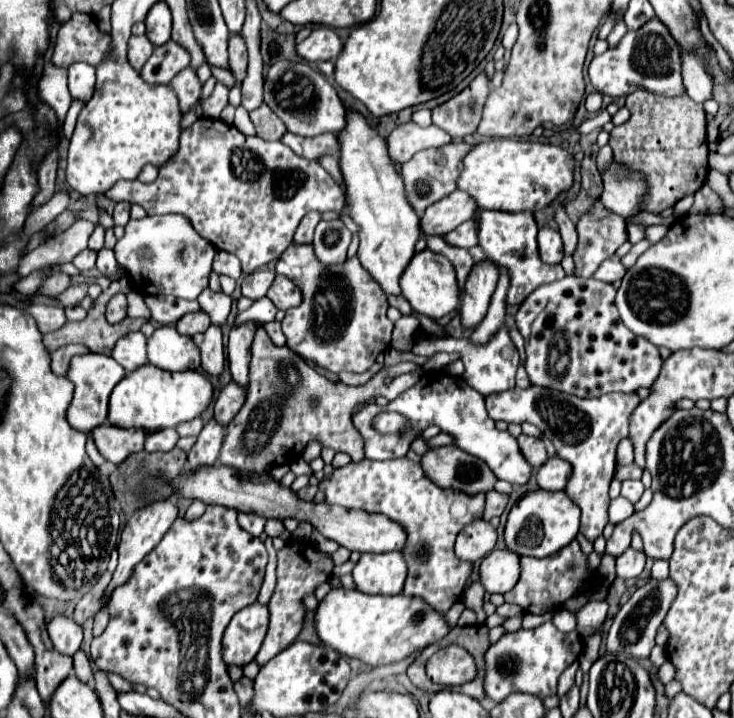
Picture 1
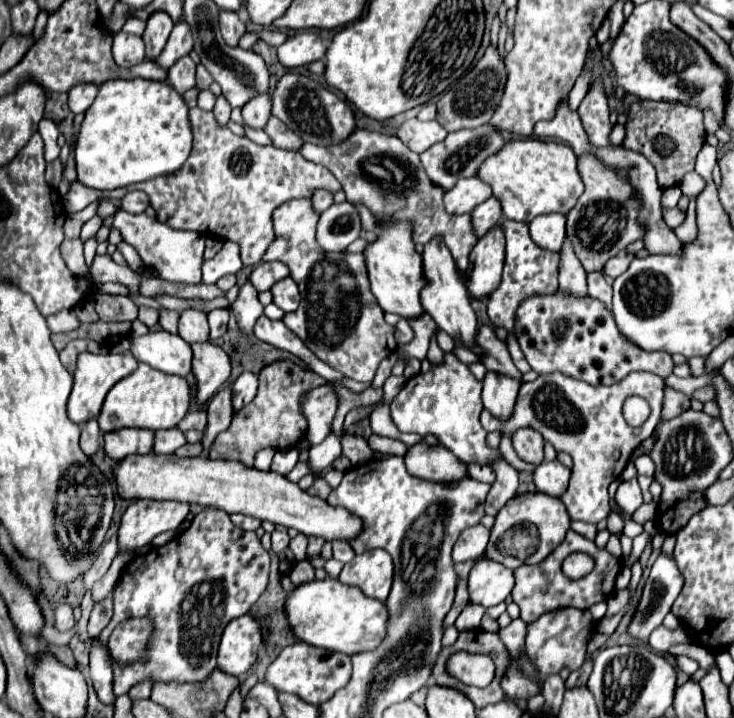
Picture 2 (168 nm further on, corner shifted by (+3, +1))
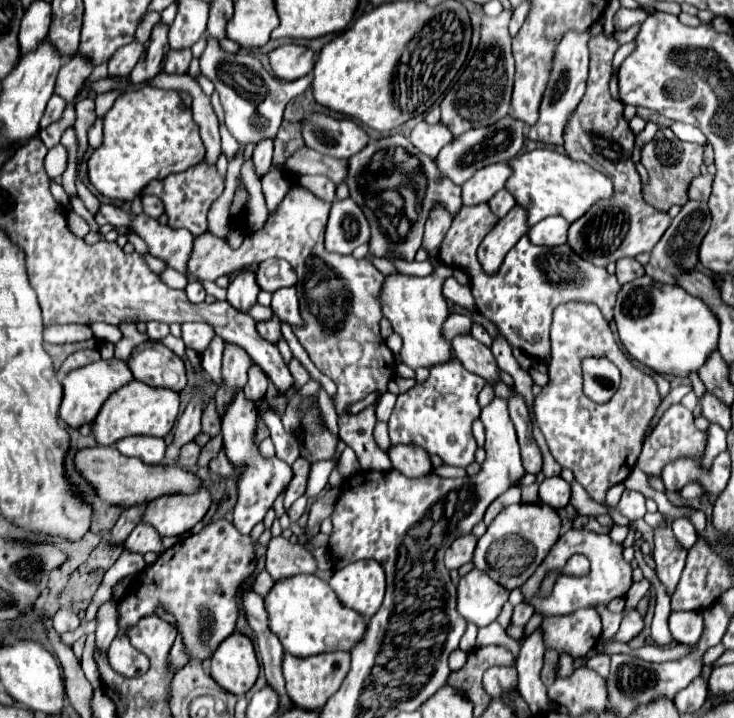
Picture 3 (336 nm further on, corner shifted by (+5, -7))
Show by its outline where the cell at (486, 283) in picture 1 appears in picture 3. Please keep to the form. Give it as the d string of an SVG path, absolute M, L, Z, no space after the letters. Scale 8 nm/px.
M518 204L504 216L500 222L490 230L490 234L482 240L478 248L478 258L480 264L486 272L496 272L506 256L506 252L528 232L528 218L524 208Z

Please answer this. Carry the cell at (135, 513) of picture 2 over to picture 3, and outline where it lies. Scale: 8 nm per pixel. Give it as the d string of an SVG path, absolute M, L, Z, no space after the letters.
M206 486L190 496L168 494L148 504L142 522L152 524L160 536L180 536L182 532L190 532L204 518L210 506L212 494Z

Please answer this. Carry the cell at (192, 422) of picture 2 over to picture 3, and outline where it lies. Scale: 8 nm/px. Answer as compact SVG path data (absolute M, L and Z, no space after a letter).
M214 396L204 406L204 412L202 412L202 432L208 432L210 436L218 436L220 434L220 414L216 412Z

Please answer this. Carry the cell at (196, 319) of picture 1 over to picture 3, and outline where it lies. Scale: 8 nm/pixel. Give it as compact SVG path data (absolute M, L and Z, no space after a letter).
M186 322L182 324L182 340L188 348L194 348L196 352L204 352L204 348L210 344L210 340L216 336L214 328L206 322Z

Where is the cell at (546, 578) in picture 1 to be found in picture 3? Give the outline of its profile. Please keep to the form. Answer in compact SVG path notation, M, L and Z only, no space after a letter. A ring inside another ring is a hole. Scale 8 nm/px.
M570 528L552 546L552 550L544 558L544 562L534 572L534 576L528 578L528 582L522 586L522 592L524 592L526 602L530 602L538 612L542 612L544 616L554 616L554 614L570 614L570 612L576 612L578 608L590 608L592 604L598 604L598 602L608 604L612 598L626 596L630 586L632 586L632 566L630 566L630 562L626 562L622 558L622 546L620 544L612 542L612 538L608 534L596 534L592 530ZM574 554L582 554L590 560L590 572L586 576L564 576L564 574L560 574L556 584L554 584L552 594L548 598L538 598L536 594L540 590L540 582L544 580L544 574L552 568L562 570L564 564L568 562L568 558Z

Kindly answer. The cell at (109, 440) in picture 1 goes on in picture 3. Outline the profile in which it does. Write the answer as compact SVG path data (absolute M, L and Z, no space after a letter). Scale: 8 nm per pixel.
M132 436L128 440L120 440L116 444L116 448L124 456L140 458L144 464L160 464L160 460L164 458L164 452L166 452L166 442L164 442L164 438L156 440L150 436Z

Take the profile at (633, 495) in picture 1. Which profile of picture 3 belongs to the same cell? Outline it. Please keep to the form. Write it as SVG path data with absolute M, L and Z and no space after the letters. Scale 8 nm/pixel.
M624 490L624 494L622 494L616 510L618 510L622 516L626 516L628 520L632 520L632 522L634 522L634 520L640 520L640 518L644 518L644 514L646 514L644 496L642 496L640 492L636 492L636 490Z

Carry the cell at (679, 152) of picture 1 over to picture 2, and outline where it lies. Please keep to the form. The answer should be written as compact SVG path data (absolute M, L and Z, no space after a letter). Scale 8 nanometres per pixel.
M638 100L630 104L626 138L622 146L640 152L654 164L658 174L658 184L662 190L678 186L682 178L694 170L694 162L704 140L706 140L706 132L704 132L700 108L686 106L686 104L650 102L650 100Z

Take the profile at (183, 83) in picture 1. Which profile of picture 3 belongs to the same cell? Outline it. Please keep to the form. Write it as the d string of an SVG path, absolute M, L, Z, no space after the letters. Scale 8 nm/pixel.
M184 48L184 52L172 52L170 50L168 58L166 58L164 72L168 72L168 74L186 74L190 60L192 60L192 50L190 48Z

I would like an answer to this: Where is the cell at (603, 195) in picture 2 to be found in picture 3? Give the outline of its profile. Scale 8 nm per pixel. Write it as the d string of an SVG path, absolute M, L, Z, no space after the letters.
M600 30L590 38L588 46L590 46L588 88L584 98L568 118L568 124L564 128L564 148L572 160L582 160L592 168L596 168L598 172L610 176L614 182L614 196L608 200L600 200L580 220L576 220L570 226L568 244L576 250L580 258L590 260L598 266L606 266L610 262L616 262L618 258L626 256L634 258L636 254L650 252L670 226L672 218L666 212L660 212L644 202L640 174L636 172L636 166L632 162L636 136L628 120L624 118L624 104L612 98L608 90L608 82L612 76L612 58L620 48L620 44L616 42L614 34L606 36L604 30Z

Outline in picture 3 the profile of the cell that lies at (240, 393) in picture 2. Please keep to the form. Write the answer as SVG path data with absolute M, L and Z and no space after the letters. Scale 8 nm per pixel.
M252 364L248 370L248 384L244 386L246 398L260 402L266 394L266 386L268 386L268 376L264 374L264 370L258 364Z

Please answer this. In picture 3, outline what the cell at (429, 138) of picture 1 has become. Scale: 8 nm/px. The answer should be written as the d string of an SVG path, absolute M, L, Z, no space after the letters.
M420 122L412 128L412 134L410 134L410 142L426 156L438 156L440 148L444 148L444 144L452 142L452 132L448 130L446 124L438 122L438 124L426 124L426 122Z

